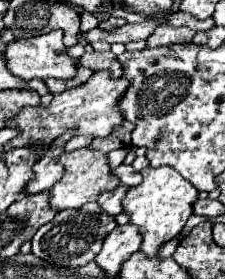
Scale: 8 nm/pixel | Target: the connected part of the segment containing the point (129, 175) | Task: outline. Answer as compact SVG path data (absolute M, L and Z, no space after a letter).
M122 164L122 166L118 166L116 170L114 170L114 174L120 178L120 184L122 186L138 186L140 182L142 182L142 174L140 172L136 172L132 166L128 166L128 164Z

